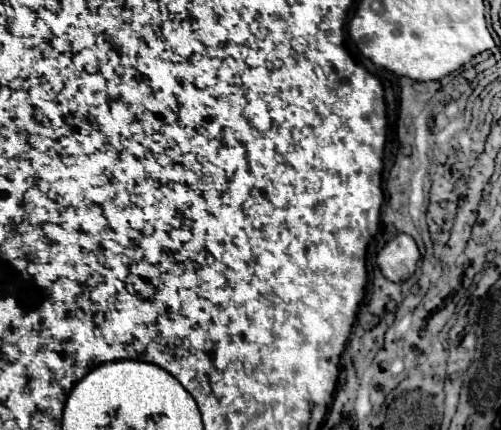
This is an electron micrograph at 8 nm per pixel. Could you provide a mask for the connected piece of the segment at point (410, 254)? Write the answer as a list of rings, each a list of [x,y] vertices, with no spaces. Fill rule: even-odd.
[[[399,233],[395,239],[391,239],[377,255],[377,263],[381,273],[395,283],[401,283],[405,279],[409,279],[415,273],[417,261],[419,261],[421,253],[417,249],[417,243],[405,235]]]

